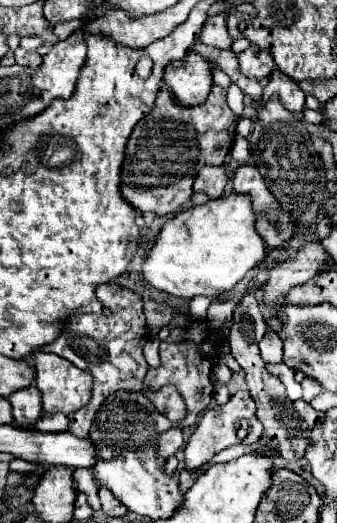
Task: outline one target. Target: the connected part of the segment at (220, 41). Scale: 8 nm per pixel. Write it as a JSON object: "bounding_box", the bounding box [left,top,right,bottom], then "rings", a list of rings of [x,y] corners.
{"bounding_box":[200,16,232,48],"rings":[[[210,16],[206,20],[206,24],[202,26],[202,32],[200,32],[200,40],[208,46],[214,46],[214,48],[230,48],[232,46],[232,38],[228,34],[228,28],[226,28],[226,20],[224,16]]]}

